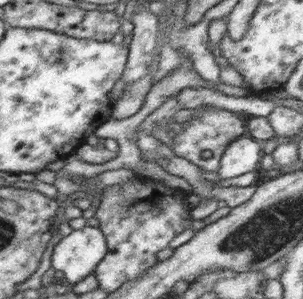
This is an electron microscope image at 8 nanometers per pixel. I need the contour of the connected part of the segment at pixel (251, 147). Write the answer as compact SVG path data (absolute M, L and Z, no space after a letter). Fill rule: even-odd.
M247 133L236 137L222 153L216 175L219 179L232 179L248 171L259 172L261 148L262 143Z

